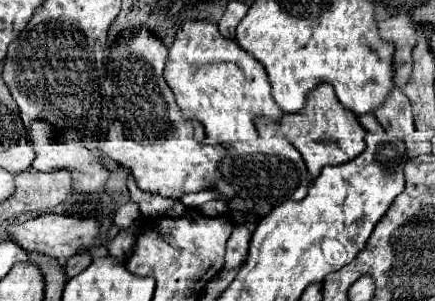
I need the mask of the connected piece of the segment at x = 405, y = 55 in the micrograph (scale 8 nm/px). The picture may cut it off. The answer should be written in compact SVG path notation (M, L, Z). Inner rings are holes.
M409 16L403 18L389 18L385 22L379 22L379 38L395 46L393 56L393 82L395 86L403 88L411 74L411 52L413 44L417 40L417 28L409 20Z

